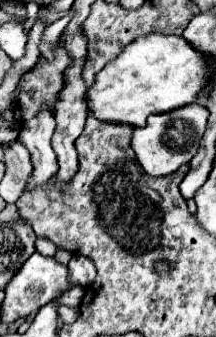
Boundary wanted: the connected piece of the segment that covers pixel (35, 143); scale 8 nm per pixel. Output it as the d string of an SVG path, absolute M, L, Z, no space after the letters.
M43 108L33 120L23 124L19 140L29 150L31 164L33 164L33 172L25 184L25 190L43 186L55 176L57 158L51 148L53 130L55 130L55 118L47 108Z

